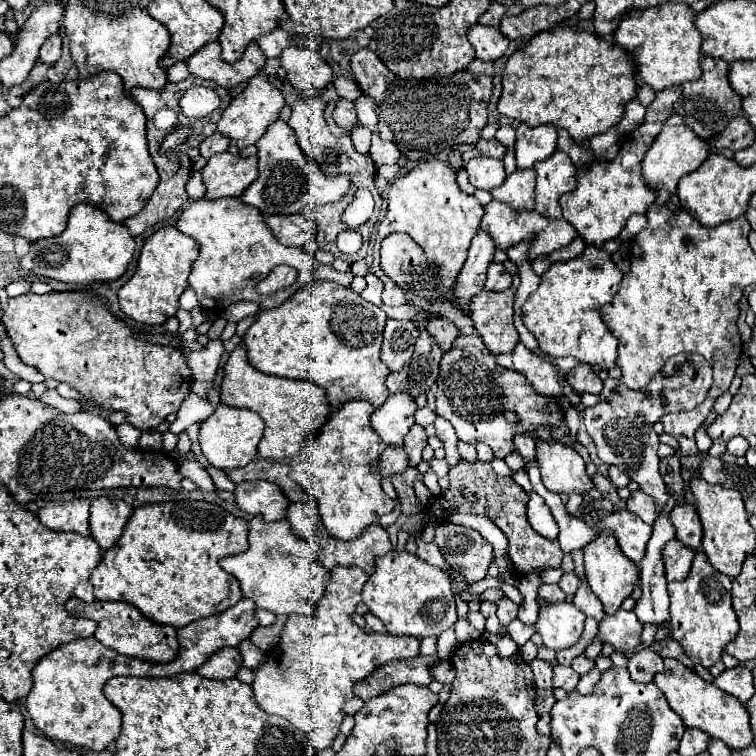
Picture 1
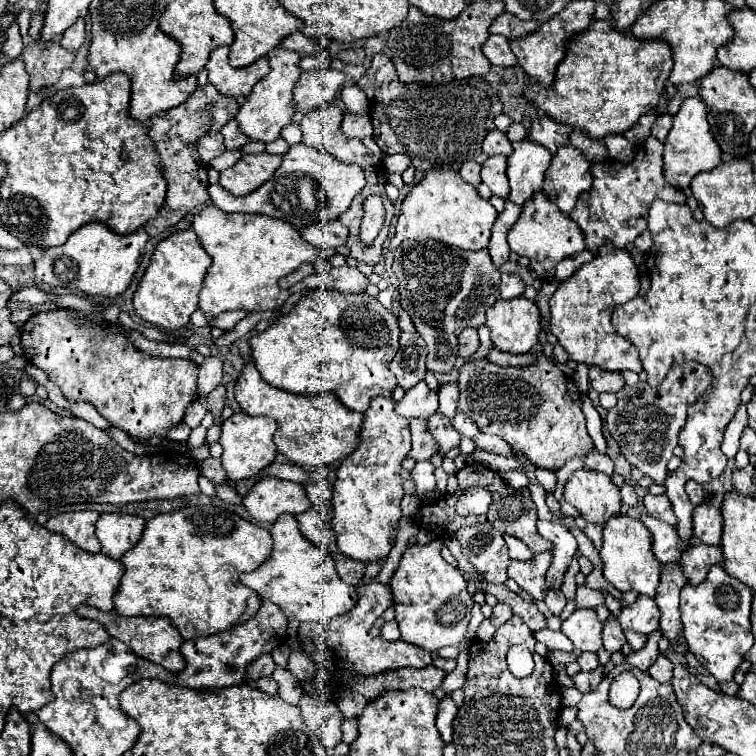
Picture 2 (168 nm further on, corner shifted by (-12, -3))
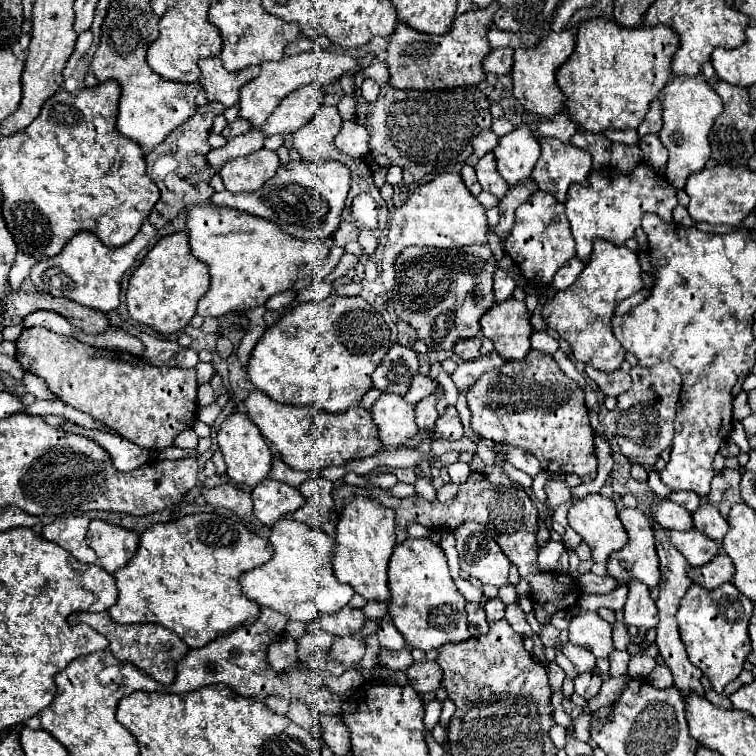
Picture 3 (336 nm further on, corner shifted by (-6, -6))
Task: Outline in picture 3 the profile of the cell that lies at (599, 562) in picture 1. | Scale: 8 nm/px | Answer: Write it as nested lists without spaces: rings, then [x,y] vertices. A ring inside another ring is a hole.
[[[624,508],[624,510],[618,512],[618,518],[620,518],[620,522],[622,522],[626,534],[628,534],[628,542],[626,542],[626,546],[622,550],[610,554],[608,576],[618,580],[620,584],[628,584],[628,580],[634,578],[634,580],[646,584],[648,588],[654,588],[658,584],[658,580],[660,580],[660,570],[658,570],[656,540],[654,540],[654,532],[652,532],[650,520],[638,508]],[[622,562],[626,562],[626,568],[622,568]]]

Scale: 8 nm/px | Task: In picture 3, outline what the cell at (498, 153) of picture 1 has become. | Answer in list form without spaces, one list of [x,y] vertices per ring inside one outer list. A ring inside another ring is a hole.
[[[482,130],[476,138],[474,138],[474,154],[478,158],[482,158],[484,154],[492,152],[498,146],[498,136],[494,136],[492,130]]]

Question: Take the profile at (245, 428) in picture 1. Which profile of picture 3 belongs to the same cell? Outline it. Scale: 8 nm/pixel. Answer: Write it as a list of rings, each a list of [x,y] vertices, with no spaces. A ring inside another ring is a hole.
[[[242,412],[230,414],[230,416],[220,424],[220,430],[218,430],[216,440],[218,440],[220,452],[224,454],[226,472],[228,472],[228,476],[230,476],[236,484],[244,484],[244,486],[254,488],[256,484],[260,484],[260,482],[268,476],[270,466],[272,466],[270,446],[266,444],[266,440],[264,440],[262,434],[258,432],[258,428],[248,420],[246,414],[242,414]]]

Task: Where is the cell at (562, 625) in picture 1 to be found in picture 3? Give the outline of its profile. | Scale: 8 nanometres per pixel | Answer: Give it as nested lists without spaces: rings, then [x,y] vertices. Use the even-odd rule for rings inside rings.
[[[584,610],[570,618],[568,638],[572,644],[588,648],[596,658],[608,658],[612,646],[612,626],[596,612]]]

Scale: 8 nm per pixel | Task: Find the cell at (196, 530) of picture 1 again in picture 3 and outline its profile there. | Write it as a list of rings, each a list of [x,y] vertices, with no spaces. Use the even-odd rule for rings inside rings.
[[[190,514],[172,522],[156,522],[144,530],[140,536],[136,556],[122,566],[116,576],[116,584],[120,590],[118,602],[108,610],[114,622],[118,624],[140,624],[152,622],[172,630],[188,648],[202,648],[214,638],[234,630],[239,626],[247,626],[256,622],[260,614],[260,606],[240,594],[238,578],[246,570],[258,568],[272,558],[272,544],[264,542],[260,536],[252,534],[244,524],[234,522],[232,518],[216,514]]]

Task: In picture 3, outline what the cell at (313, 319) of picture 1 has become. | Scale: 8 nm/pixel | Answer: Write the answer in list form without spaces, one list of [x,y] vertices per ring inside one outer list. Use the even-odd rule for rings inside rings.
[[[328,296],[322,302],[298,304],[270,326],[250,354],[250,382],[283,404],[316,404],[326,412],[346,412],[350,406],[360,406],[362,396],[372,388],[372,372],[378,368],[390,348],[390,328],[384,318],[360,296]]]

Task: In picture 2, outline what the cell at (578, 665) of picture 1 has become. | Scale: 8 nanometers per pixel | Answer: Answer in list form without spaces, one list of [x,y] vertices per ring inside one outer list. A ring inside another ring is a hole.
[[[580,653],[576,659],[582,667],[582,671],[594,671],[600,663],[598,663],[598,655],[596,653]]]

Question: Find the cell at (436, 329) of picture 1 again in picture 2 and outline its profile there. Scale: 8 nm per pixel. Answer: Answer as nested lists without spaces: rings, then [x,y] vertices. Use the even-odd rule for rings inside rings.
[[[464,329],[460,333],[458,343],[460,343],[458,355],[460,357],[466,357],[466,359],[470,359],[478,351],[478,347],[480,347],[480,339],[478,339],[478,333],[474,329]]]

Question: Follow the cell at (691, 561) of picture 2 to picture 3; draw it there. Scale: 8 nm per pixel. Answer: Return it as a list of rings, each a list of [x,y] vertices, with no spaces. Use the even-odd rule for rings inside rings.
[[[718,552],[710,564],[704,564],[702,568],[690,568],[688,576],[694,584],[700,584],[704,588],[716,588],[722,582],[728,582],[734,574],[734,564],[728,554]]]

